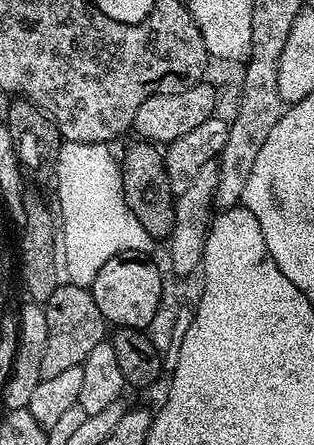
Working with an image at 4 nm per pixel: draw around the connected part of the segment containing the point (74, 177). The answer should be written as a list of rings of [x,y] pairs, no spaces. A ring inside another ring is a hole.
[[[61,143],[54,173],[55,184],[56,196],[60,199],[58,220],[62,225],[62,255],[67,283],[88,288],[98,270],[102,270],[110,258],[121,254],[144,254],[148,247],[153,247],[152,237],[125,211],[117,195],[116,169],[101,144]]]

